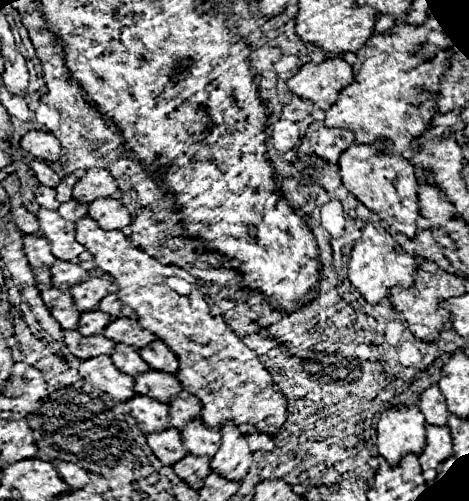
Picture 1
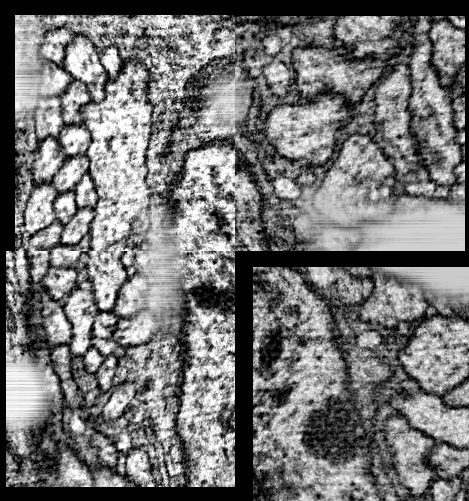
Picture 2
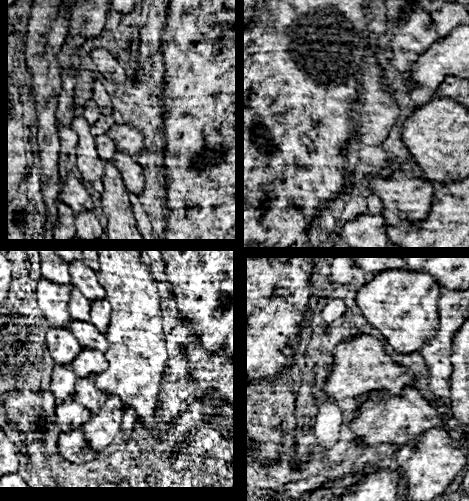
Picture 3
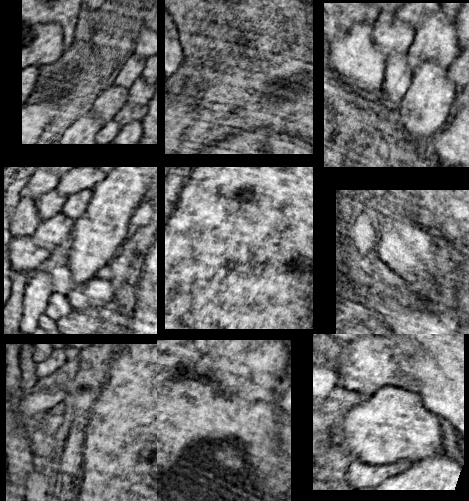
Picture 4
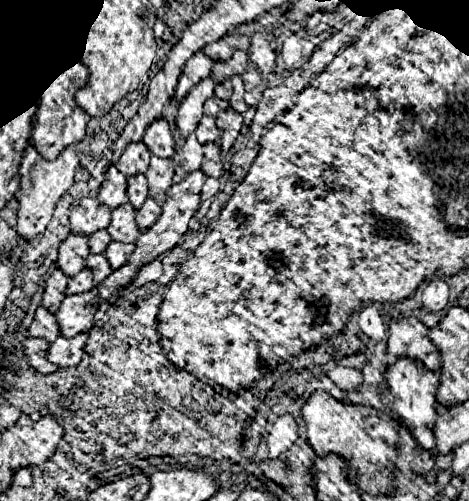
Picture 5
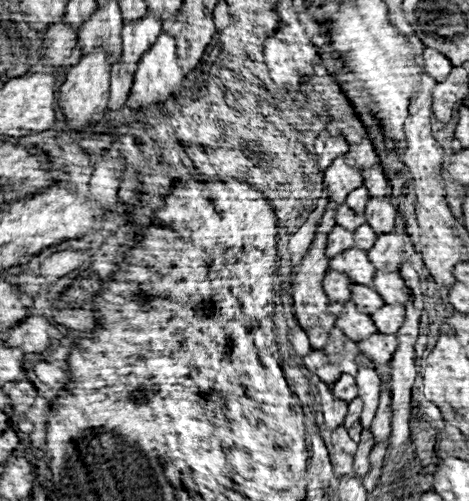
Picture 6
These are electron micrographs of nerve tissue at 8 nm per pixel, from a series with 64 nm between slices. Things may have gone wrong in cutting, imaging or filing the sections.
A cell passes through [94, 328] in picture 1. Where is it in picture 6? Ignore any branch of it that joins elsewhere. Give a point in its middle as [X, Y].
[369, 303]

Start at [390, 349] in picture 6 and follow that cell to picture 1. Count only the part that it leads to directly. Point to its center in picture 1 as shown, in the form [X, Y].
[68, 274]

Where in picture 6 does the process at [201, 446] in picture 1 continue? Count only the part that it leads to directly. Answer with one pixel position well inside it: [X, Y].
[340, 179]

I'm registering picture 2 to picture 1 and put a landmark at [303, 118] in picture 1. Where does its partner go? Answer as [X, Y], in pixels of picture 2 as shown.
[346, 279]

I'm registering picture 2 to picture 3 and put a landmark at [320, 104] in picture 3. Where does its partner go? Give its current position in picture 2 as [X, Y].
[325, 378]

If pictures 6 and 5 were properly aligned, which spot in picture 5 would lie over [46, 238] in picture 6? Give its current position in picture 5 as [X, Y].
[349, 412]

